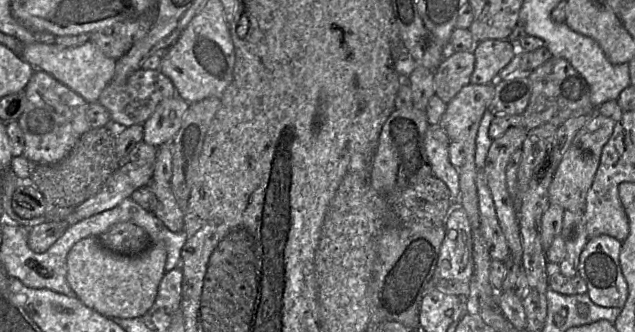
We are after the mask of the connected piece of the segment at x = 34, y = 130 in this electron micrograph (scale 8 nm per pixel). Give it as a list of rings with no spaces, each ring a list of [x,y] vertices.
[[[35,69],[25,89],[26,106],[18,119],[24,137],[22,156],[33,164],[56,164],[89,131],[89,103],[45,71]]]

